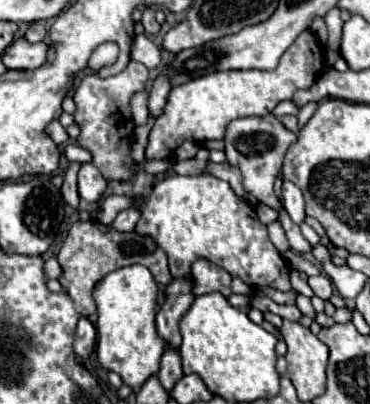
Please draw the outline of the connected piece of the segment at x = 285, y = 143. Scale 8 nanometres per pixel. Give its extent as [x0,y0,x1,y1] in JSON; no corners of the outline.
[224,114,312,252]

